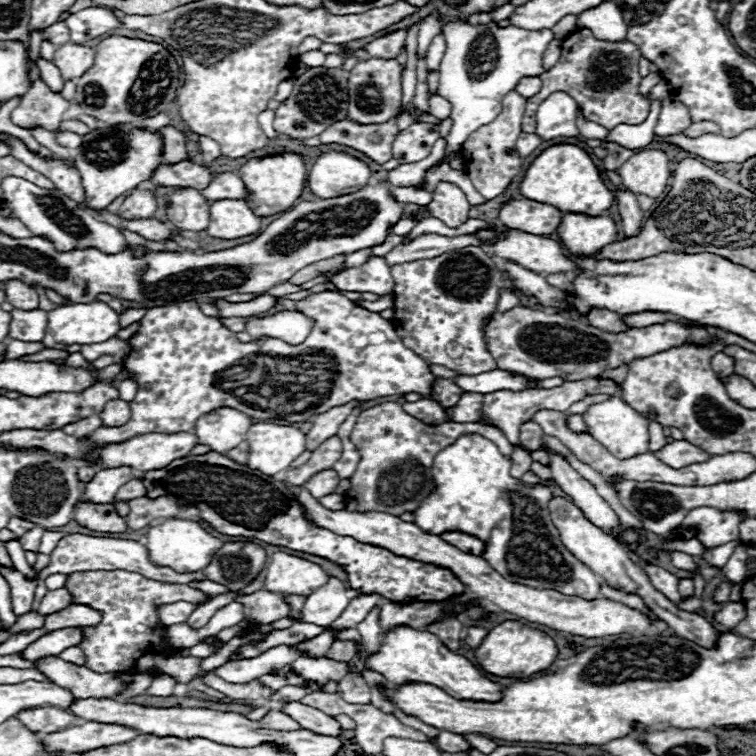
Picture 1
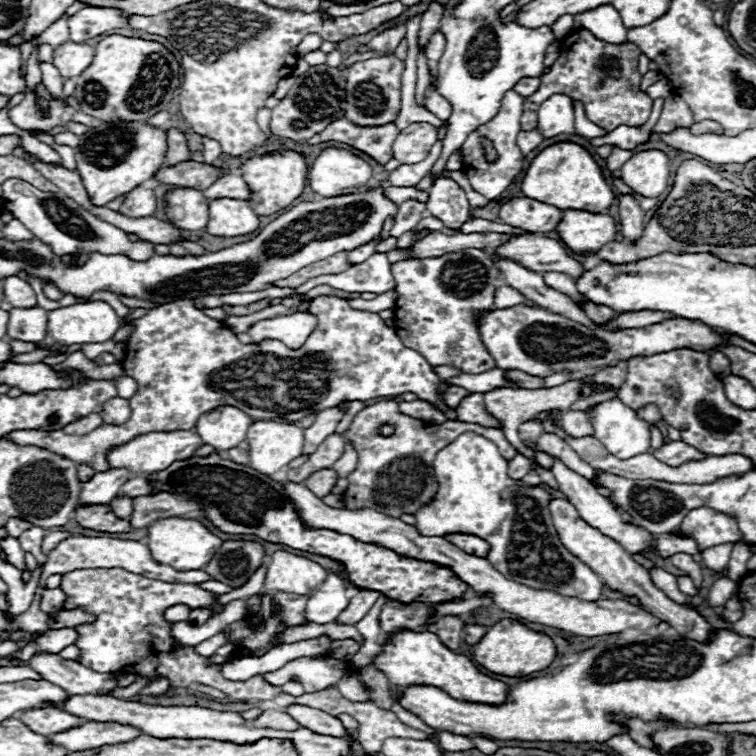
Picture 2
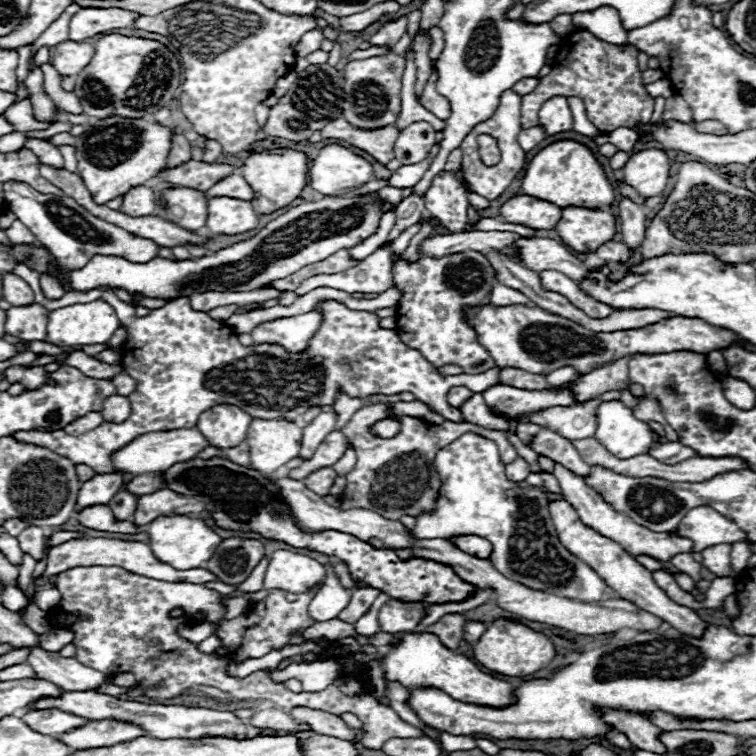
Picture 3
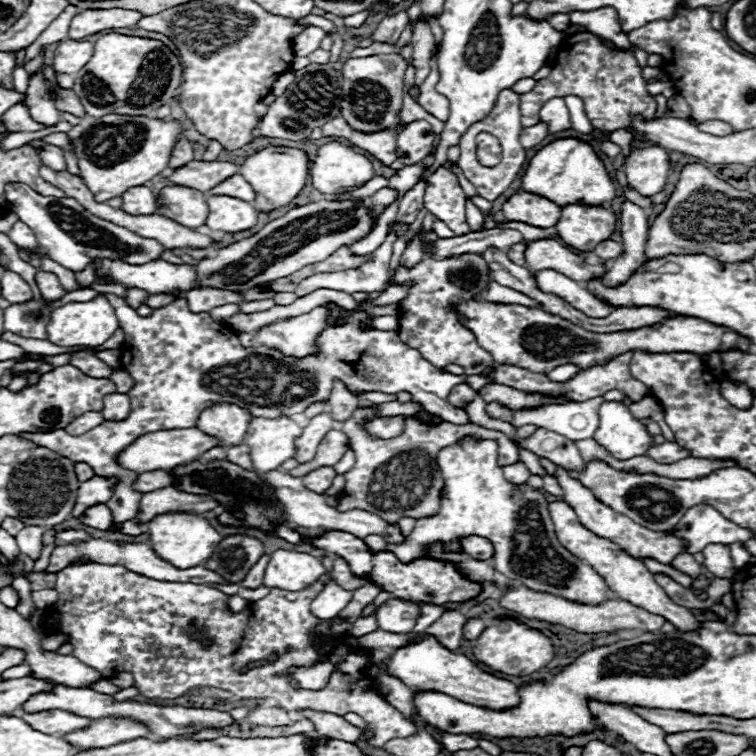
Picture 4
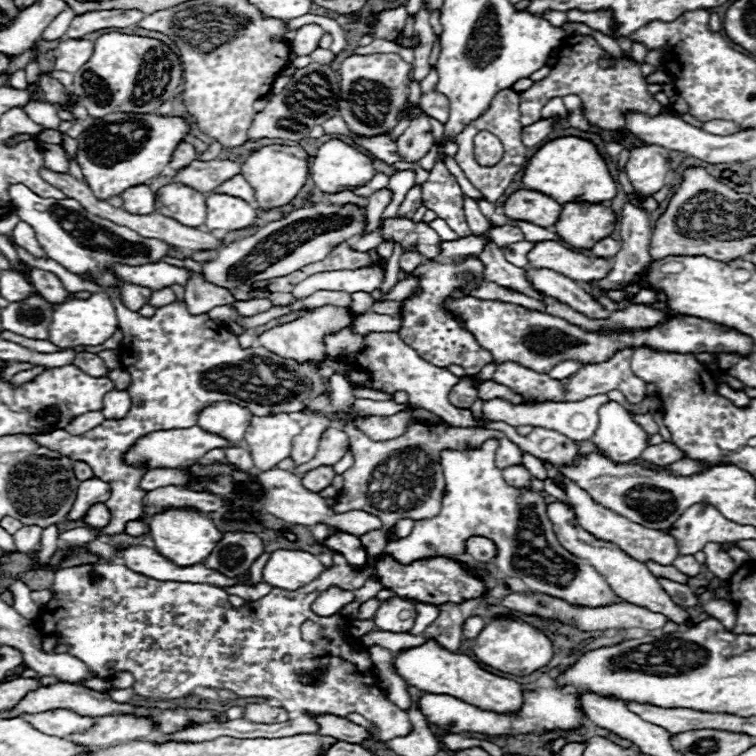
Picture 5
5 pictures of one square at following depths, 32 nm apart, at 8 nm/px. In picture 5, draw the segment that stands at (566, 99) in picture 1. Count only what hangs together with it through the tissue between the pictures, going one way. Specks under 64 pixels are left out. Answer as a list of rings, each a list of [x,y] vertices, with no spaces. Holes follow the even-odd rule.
[[[556,96],[556,98],[552,98],[552,100],[548,100],[548,104],[542,108],[542,118],[554,118],[554,116],[558,116],[558,114],[564,114],[566,112],[566,108],[564,108],[564,102],[562,102],[562,98],[560,96]]]

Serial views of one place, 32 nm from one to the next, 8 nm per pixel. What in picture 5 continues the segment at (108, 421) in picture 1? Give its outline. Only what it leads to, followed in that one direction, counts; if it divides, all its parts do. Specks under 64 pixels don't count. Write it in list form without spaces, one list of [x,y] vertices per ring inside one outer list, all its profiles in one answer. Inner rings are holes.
[[[110,390],[106,396],[104,396],[104,406],[102,406],[102,414],[106,420],[118,420],[118,418],[124,418],[130,410],[130,394],[128,390]]]

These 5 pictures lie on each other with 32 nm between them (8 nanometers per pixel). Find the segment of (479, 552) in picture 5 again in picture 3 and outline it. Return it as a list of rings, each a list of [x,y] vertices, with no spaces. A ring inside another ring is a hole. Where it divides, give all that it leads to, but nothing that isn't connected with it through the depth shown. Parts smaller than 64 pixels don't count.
[[[458,536],[452,542],[466,554],[476,554],[476,558],[490,558],[492,554],[492,544],[480,536]]]

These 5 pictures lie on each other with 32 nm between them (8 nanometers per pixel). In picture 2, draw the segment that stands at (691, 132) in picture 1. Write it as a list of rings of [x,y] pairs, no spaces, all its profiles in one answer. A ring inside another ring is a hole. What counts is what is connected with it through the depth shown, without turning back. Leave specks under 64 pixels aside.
[[[704,120],[704,122],[694,122],[692,126],[690,126],[690,130],[692,132],[714,132],[714,134],[724,134],[724,128],[718,124],[718,122],[714,122],[714,120]]]

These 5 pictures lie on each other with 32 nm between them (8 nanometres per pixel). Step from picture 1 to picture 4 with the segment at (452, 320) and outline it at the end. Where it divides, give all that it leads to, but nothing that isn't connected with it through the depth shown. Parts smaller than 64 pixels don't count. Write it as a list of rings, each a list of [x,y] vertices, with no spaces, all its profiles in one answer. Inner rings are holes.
[[[464,254],[446,260],[424,258],[412,270],[400,266],[396,270],[394,280],[398,284],[408,280],[414,282],[408,296],[400,302],[400,314],[398,314],[400,316],[398,334],[404,340],[404,344],[420,350],[422,358],[432,362],[436,368],[458,364],[466,370],[466,374],[480,374],[484,368],[494,366],[490,352],[476,342],[476,336],[466,326],[462,326],[456,310],[452,308],[454,302],[468,298],[468,290],[470,298],[476,298],[476,294],[490,282],[488,266],[480,254]]]

